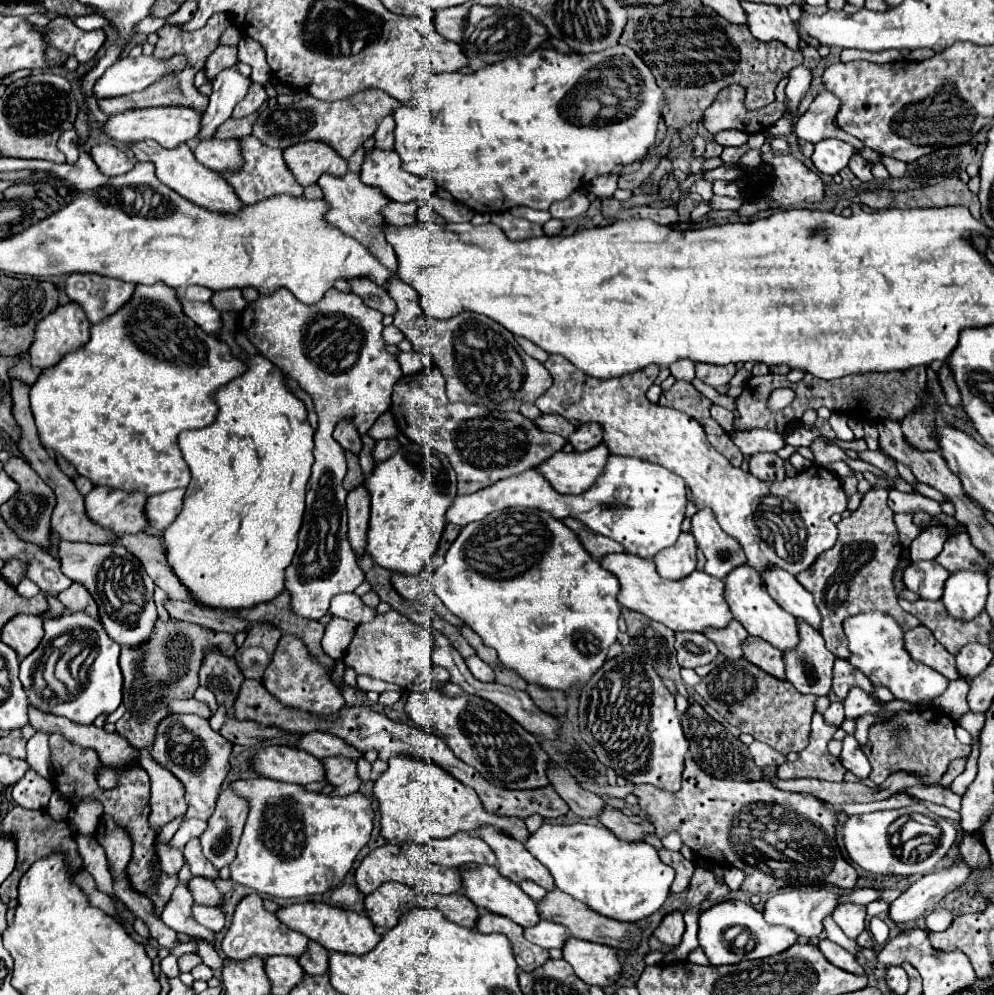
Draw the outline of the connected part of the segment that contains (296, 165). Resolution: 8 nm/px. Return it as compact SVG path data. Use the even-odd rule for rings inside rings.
M305 141L291 145L285 149L285 161L303 187L317 183L321 173L339 177L347 173L347 161L325 141Z

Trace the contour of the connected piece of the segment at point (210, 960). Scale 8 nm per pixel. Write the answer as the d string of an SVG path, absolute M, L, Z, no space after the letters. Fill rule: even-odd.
M193 939L193 941L199 945L199 955L203 957L203 963L209 965L213 971L219 971L223 967L223 959L217 955L217 951L205 941L199 941L199 939Z

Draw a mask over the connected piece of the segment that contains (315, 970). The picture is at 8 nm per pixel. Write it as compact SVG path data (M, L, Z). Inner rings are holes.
M309 943L309 953L305 953L305 957L301 957L299 965L305 969L307 975L315 977L315 975L323 975L329 969L329 953L325 949L321 949L321 945L313 945Z

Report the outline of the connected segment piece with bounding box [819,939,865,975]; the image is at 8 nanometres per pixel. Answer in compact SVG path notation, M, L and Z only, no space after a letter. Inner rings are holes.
M823 939L823 941L819 943L819 949L821 949L821 953L825 955L825 959L827 959L829 963L833 963L835 967L839 967L839 969L843 969L843 971L849 971L849 973L853 973L853 975L863 975L863 973L865 973L865 969L857 963L857 959L855 959L853 955L845 953L845 949L841 949L839 945L833 945L833 941Z

